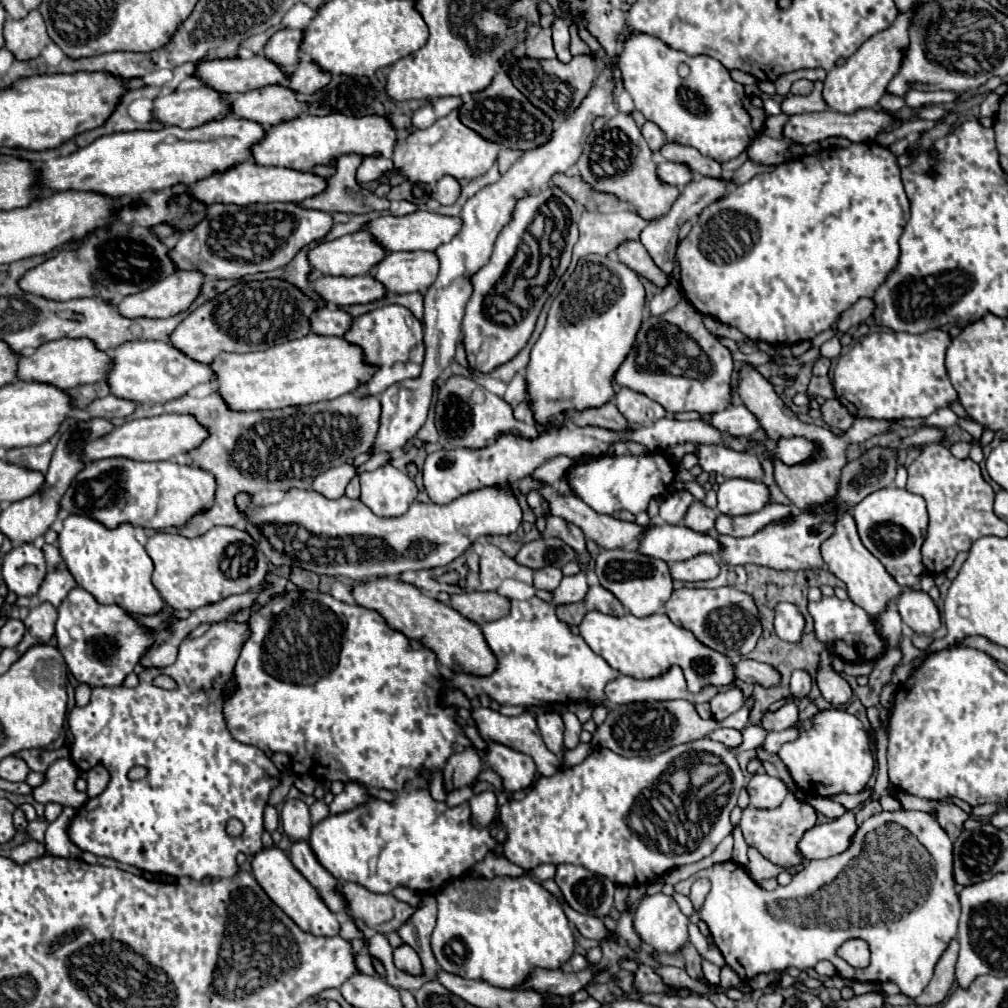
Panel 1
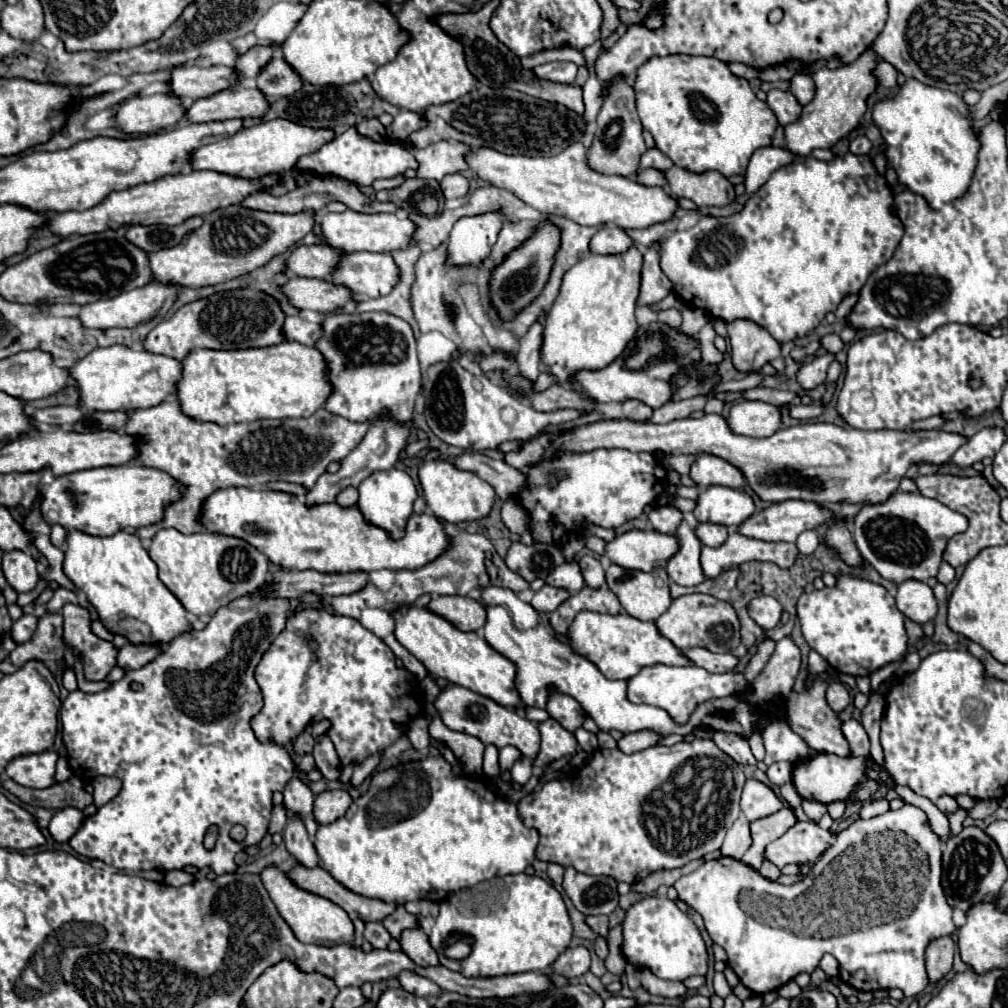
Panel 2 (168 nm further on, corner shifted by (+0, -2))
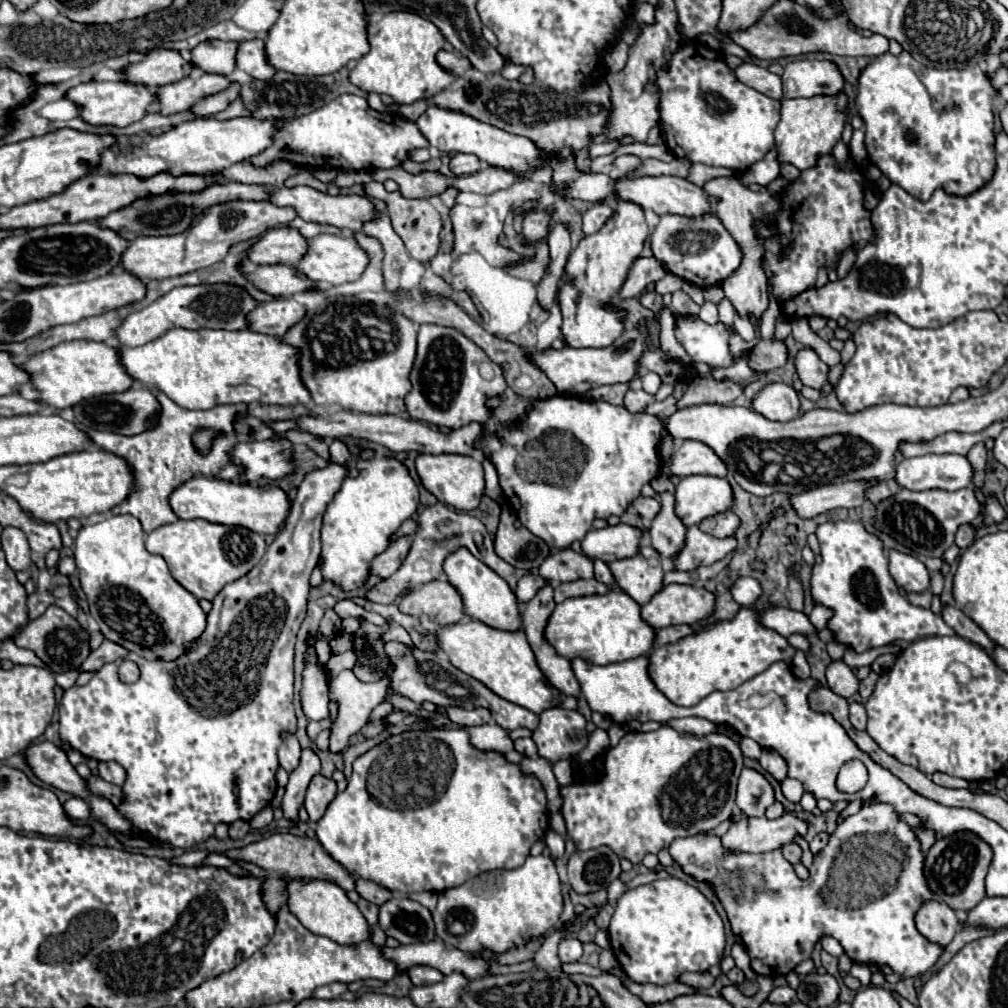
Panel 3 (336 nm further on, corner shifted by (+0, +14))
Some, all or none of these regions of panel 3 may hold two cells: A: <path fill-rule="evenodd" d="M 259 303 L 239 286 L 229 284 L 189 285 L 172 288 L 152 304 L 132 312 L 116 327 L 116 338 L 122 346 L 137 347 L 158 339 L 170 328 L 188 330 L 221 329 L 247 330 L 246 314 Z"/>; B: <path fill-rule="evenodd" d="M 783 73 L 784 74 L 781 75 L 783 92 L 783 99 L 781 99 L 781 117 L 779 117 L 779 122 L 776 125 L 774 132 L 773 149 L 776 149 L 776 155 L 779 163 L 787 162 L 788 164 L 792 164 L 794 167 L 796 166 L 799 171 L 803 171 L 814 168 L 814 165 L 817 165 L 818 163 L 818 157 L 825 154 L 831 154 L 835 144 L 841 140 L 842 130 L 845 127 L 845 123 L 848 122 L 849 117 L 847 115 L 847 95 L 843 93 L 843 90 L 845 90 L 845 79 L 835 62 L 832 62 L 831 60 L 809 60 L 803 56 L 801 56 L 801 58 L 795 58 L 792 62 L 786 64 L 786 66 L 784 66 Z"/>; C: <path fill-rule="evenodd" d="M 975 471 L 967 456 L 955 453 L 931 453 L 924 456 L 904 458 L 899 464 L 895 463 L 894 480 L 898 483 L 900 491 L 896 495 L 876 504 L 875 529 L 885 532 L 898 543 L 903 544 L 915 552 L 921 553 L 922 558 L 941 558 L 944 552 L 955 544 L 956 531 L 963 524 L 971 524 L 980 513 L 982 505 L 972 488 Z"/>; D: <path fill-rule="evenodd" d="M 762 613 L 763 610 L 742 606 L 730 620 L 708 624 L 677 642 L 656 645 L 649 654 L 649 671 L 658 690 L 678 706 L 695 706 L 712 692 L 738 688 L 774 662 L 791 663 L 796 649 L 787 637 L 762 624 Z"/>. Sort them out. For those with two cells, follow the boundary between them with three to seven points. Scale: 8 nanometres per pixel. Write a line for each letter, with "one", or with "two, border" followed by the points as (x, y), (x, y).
A: one
B: two, border (842, 93), (812, 96), (783, 99)
C: two, border (971, 487), (966, 486), (954, 491), (936, 488), (920, 491), (905, 487), (900, 489)
D: one

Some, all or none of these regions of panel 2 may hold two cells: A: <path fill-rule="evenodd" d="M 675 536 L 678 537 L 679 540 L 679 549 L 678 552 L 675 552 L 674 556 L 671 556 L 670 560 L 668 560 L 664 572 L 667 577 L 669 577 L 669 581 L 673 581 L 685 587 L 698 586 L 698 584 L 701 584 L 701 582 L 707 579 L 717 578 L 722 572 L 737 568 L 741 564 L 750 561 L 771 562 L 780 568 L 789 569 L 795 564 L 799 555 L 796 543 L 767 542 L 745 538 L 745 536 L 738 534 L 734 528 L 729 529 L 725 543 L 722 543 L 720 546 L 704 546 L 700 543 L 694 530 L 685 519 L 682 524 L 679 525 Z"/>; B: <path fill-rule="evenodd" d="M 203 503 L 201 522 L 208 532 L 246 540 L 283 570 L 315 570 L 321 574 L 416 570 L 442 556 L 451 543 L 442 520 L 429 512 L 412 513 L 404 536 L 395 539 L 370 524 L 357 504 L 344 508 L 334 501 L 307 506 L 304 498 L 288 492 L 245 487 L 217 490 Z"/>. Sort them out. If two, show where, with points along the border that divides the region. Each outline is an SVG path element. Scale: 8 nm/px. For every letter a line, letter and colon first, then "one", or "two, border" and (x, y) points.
A: two, border (703, 545), (699, 562), (701, 570), (707, 578)
B: one

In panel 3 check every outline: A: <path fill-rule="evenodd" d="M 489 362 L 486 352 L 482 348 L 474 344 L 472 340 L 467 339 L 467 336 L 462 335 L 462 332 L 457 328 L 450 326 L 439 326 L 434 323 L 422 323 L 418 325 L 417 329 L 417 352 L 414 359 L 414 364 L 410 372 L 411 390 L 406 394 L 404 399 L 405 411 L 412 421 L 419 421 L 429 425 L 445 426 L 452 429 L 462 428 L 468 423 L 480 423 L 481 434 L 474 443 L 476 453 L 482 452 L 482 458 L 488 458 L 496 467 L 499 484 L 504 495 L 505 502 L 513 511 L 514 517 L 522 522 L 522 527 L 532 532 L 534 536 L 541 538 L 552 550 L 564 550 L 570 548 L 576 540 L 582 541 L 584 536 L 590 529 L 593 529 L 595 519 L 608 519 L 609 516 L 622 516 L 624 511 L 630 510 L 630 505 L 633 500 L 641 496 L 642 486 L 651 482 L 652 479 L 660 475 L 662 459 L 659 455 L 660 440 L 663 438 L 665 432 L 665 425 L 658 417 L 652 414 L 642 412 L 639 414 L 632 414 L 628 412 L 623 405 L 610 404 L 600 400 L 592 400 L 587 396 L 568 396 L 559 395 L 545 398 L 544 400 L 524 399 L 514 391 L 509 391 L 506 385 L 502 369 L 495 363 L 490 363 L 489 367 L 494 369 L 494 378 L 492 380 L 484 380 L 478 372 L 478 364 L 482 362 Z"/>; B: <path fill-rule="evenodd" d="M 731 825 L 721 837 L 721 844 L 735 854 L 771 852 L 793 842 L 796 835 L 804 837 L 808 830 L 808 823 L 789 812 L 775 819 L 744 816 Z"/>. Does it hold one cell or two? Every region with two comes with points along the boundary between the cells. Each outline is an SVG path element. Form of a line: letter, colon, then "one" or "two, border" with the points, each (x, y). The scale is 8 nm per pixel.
A: two, border (507, 390), (491, 395), (485, 400), (485, 407), (489, 414), (482, 424)
B: one

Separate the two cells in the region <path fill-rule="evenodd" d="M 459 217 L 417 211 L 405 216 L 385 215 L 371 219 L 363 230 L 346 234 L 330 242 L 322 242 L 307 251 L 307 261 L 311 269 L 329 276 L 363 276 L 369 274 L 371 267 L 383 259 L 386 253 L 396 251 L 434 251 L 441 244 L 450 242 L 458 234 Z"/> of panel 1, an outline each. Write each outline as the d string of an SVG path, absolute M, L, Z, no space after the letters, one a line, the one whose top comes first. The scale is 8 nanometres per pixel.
M417 211L405 216L390 215L386 212L385 215L371 219L371 222L364 225L363 229L371 234L371 238L374 238L382 249L393 253L396 251L434 251L441 244L450 242L451 238L458 234L459 227L459 217Z
M357 230L353 234L346 234L341 238L330 242L322 242L311 250L307 251L307 261L310 263L311 269L318 270L323 275L329 276L363 276L369 274L371 267L383 259L383 255L388 251L382 249L370 233L363 230Z

